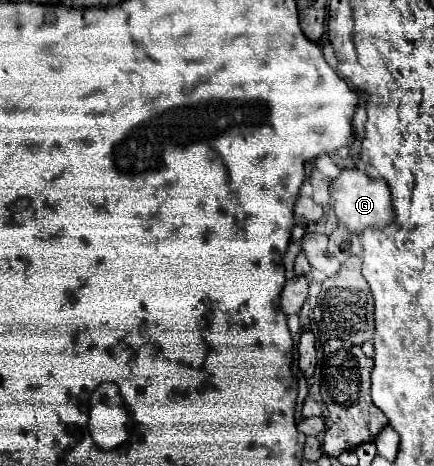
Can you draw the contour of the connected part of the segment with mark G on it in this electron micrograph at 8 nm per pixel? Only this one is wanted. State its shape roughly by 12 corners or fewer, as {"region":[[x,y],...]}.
{"region":[[342,170],[330,186],[338,222],[352,234],[396,218],[384,180]]}

